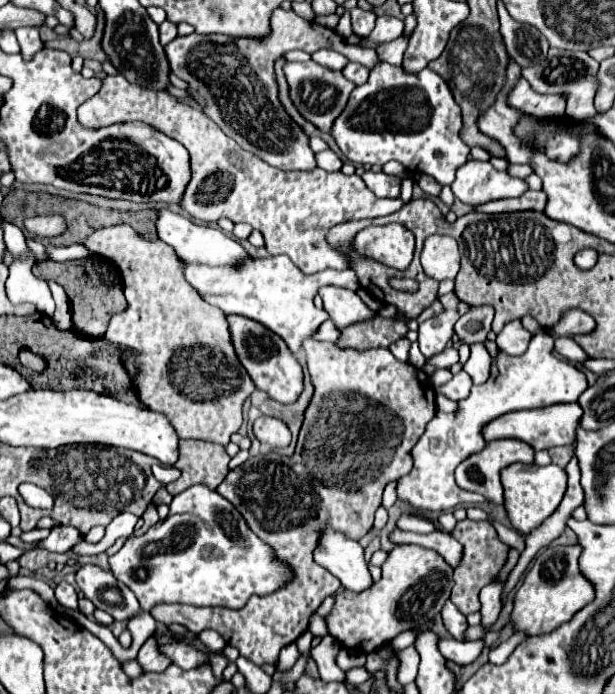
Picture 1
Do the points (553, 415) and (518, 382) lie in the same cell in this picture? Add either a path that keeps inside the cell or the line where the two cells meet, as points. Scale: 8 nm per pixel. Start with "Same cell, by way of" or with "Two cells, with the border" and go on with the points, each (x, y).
Two cells, with the border (486, 442), (482, 435), (483, 426), (486, 426), (491, 420), (507, 414), (507, 412), (546, 408), (553, 404), (577, 402)

